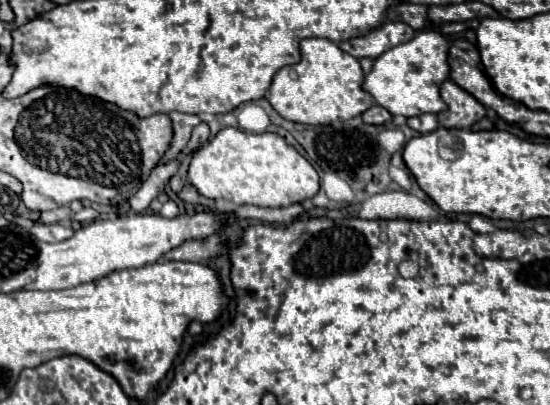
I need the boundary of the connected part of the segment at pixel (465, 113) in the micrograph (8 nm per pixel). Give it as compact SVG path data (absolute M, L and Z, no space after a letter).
M446 80L440 88L444 102L448 104L446 112L438 114L442 128L470 128L474 122L486 116L486 108L466 90L462 90L452 80Z

